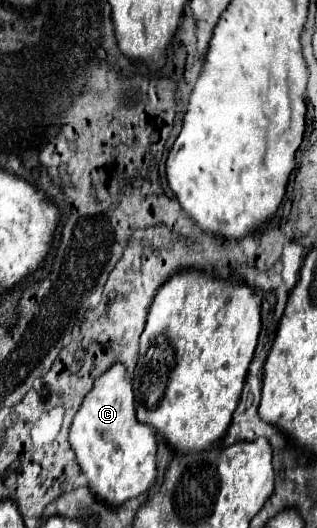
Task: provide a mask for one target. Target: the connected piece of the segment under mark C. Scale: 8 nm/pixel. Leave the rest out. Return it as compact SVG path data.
M121 363L111 365L111 369L95 379L93 389L75 413L69 443L87 477L89 489L109 505L123 505L153 485L157 437L151 427L139 425L135 417L133 385Z

